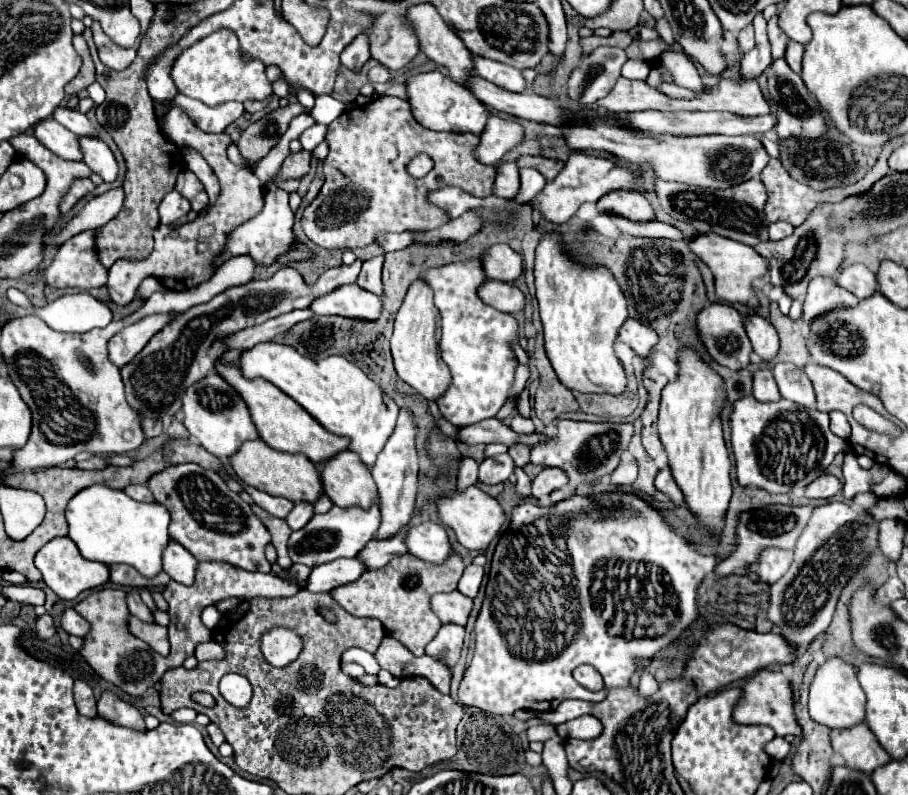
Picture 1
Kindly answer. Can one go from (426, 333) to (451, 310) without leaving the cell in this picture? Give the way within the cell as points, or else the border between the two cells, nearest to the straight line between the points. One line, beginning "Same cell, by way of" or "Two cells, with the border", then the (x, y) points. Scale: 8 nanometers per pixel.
Two cells, with the border (419, 279), (425, 281), (433, 290), (433, 301), (438, 307), (439, 315), (441, 315), (439, 351), (442, 360), (450, 369), (452, 375), (451, 382)

